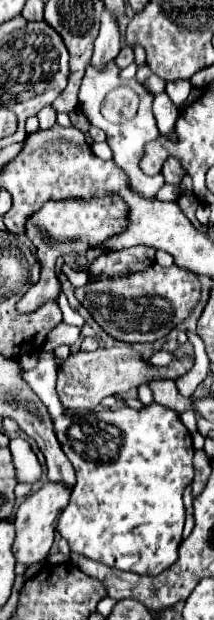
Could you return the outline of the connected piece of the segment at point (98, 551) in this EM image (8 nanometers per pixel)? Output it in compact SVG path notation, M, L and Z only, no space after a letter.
M41 351L39 355L41 363L31 371L21 371L21 377L49 409L55 435L77 473L71 501L57 523L59 535L67 539L71 553L79 553L85 559L95 559L109 567L131 571L137 575L159 575L177 561L177 551L181 543L181 531L185 523L185 507L181 495L193 479L193 443L189 431L181 423L177 411L157 403L145 405L139 411L123 407L101 409L87 415L67 413L55 391L57 369L53 363L53 355L45 351Z

